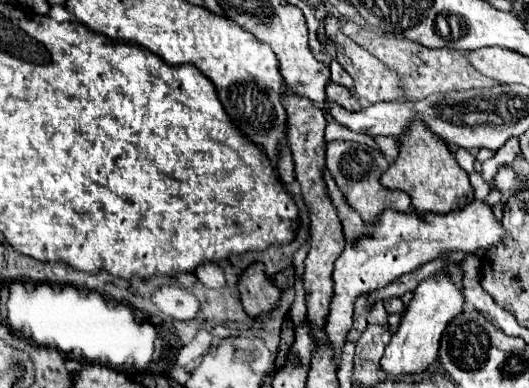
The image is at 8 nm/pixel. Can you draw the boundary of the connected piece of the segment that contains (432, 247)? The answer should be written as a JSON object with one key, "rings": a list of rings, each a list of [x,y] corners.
{"rings":[[[325,172],[325,182],[329,188],[329,196],[341,216],[345,238],[347,238],[347,246],[335,262],[333,298],[331,298],[329,314],[323,324],[323,332],[329,338],[329,344],[335,354],[339,354],[347,342],[347,332],[351,330],[351,320],[353,320],[353,302],[359,296],[385,288],[397,276],[415,272],[417,268],[421,268],[423,264],[435,258],[447,258],[451,252],[459,252],[459,250],[465,254],[475,254],[479,250],[487,252],[489,248],[499,246],[501,240],[505,238],[505,228],[493,216],[491,206],[479,200],[473,200],[473,204],[467,204],[465,208],[449,212],[445,216],[419,218],[417,212],[401,214],[395,210],[385,210],[375,226],[365,226],[357,216],[357,212],[353,212],[345,204],[345,198],[341,196],[329,172]]]}

